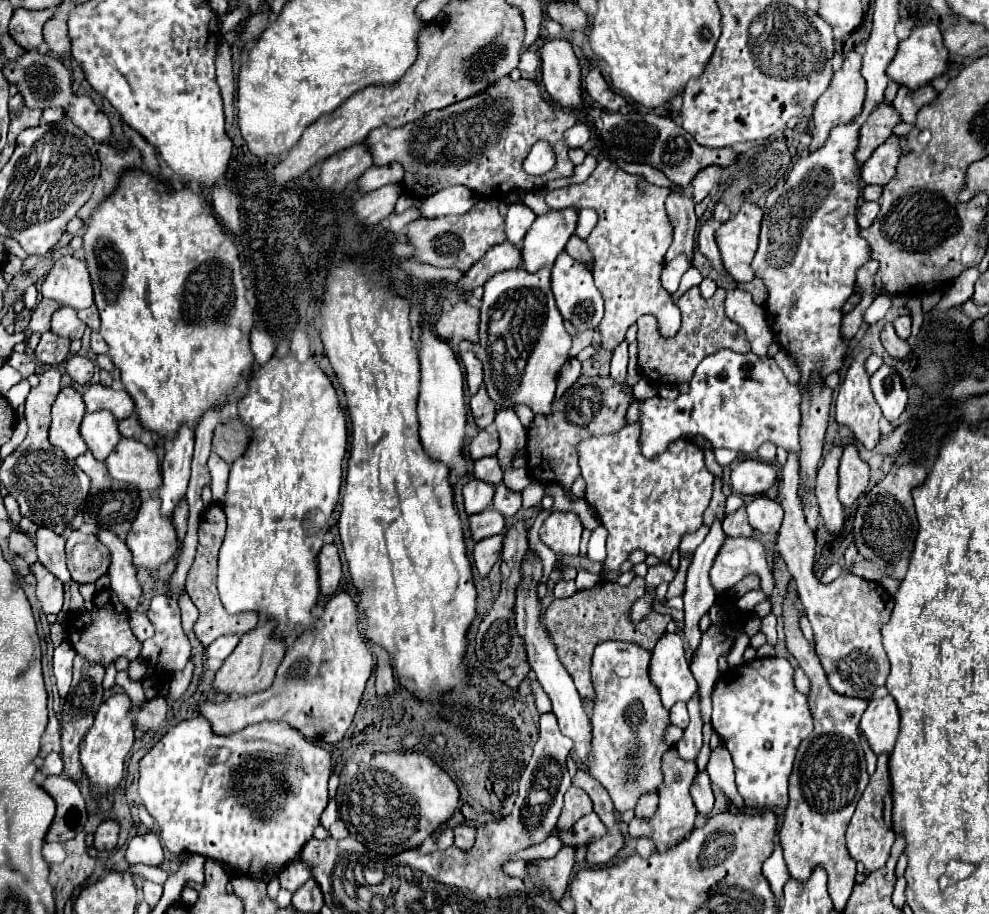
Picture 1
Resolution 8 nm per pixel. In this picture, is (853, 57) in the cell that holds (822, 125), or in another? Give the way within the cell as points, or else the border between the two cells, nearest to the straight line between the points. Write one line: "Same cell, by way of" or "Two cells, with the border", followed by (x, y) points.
Same cell, by way of (823, 116)

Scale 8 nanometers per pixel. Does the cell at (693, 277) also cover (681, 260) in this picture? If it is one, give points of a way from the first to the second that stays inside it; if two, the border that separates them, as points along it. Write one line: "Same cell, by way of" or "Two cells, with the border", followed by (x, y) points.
Two cells, with the border (670, 294), (673, 294), (678, 290), (683, 275), (686, 273), (686, 271), (688, 271), (688, 269), (690, 269), (690, 267), (693, 266)

